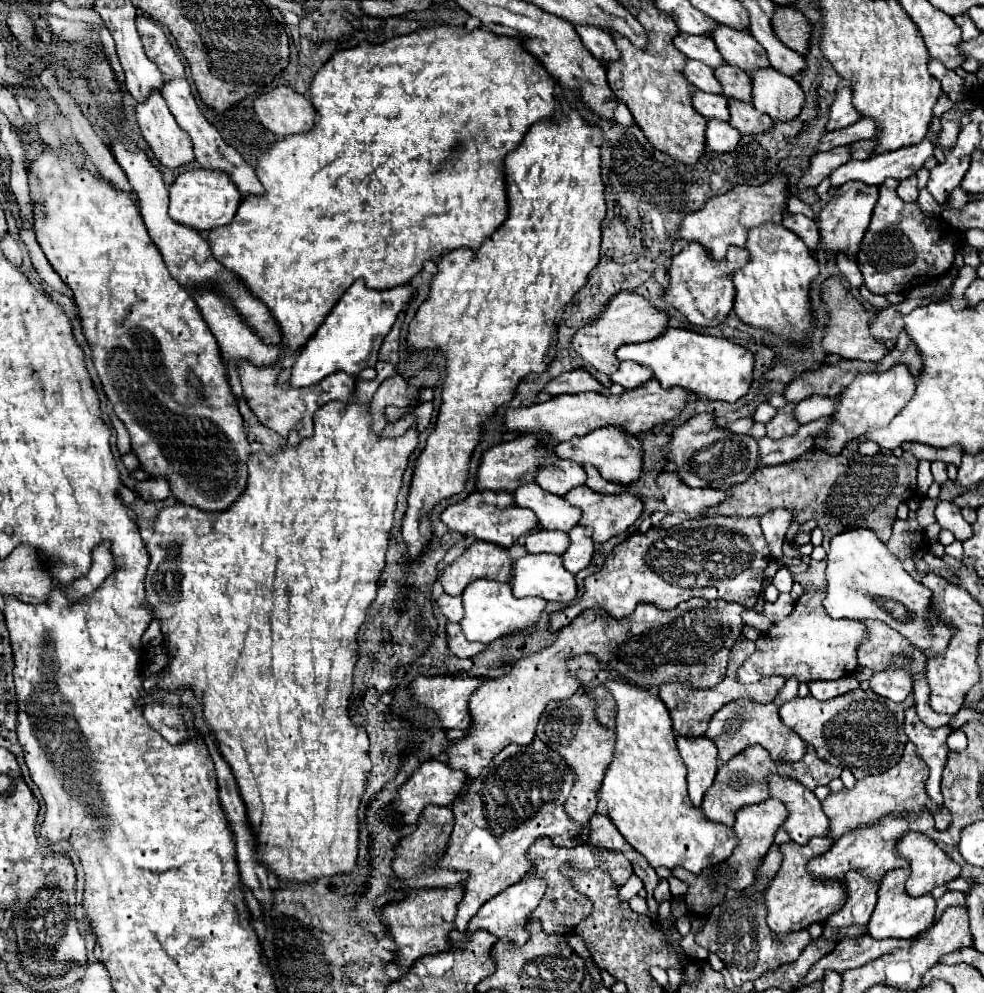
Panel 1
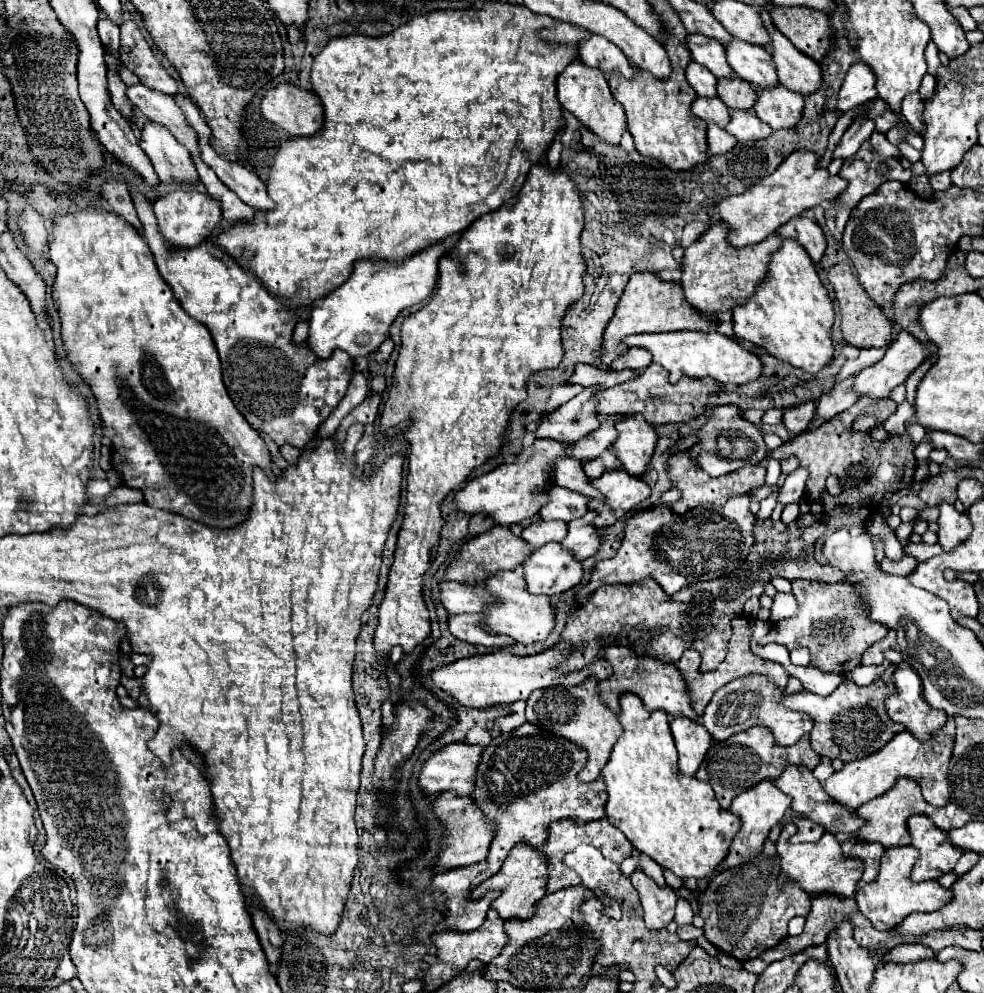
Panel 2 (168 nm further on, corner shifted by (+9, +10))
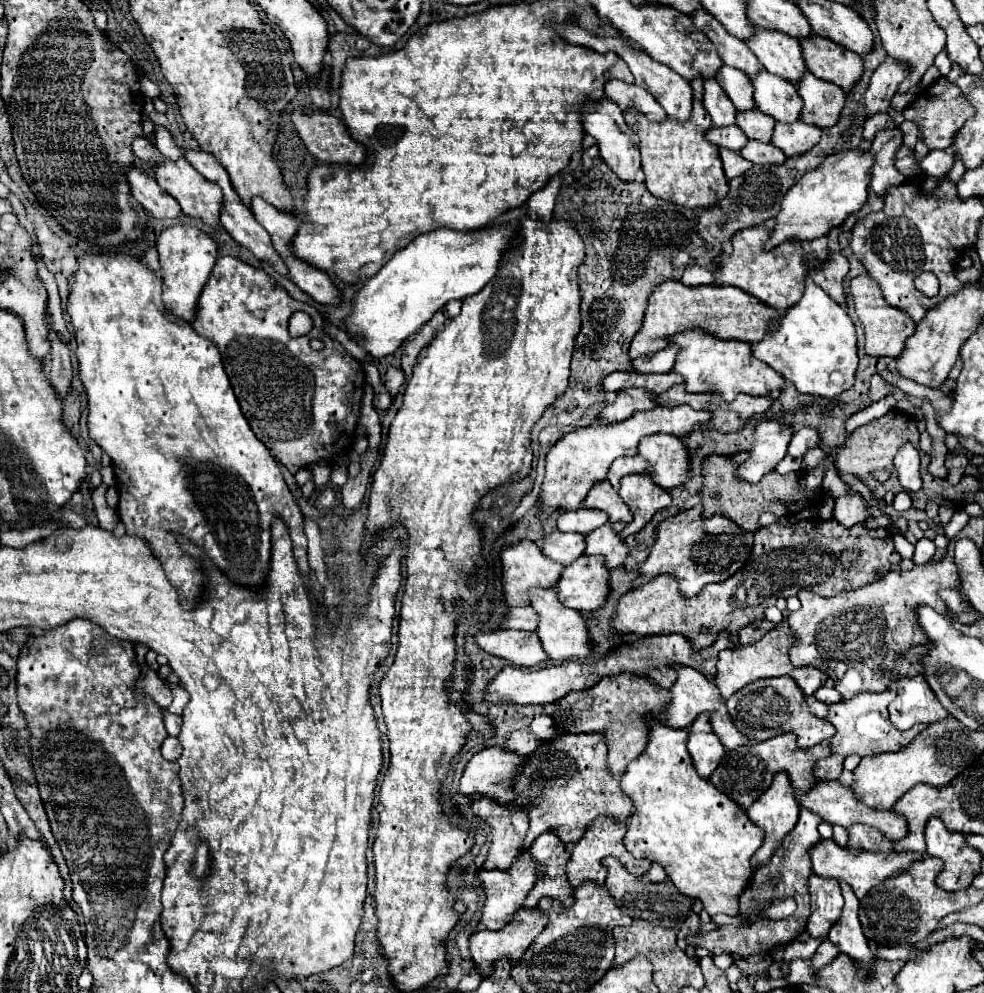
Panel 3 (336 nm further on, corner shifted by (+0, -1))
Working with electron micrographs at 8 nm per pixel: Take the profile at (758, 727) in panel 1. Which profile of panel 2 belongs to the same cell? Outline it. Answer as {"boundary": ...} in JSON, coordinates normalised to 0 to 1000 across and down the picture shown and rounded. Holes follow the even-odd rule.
{"boundary":[[[758,680],[752,684],[742,686],[734,694],[730,694],[715,714],[713,730],[724,738],[728,746],[736,746],[746,738],[758,736],[762,732],[783,732],[791,750],[807,750],[817,738],[823,738],[827,732],[827,724],[823,724],[819,718],[805,716],[795,708],[797,696],[789,692],[787,686],[783,686],[778,680]]]}

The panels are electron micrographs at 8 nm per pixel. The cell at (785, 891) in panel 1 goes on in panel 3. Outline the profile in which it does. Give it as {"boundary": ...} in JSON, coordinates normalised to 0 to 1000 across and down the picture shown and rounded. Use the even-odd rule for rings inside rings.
{"boundary":[[[832,846],[832,850],[828,850],[826,854],[822,854],[822,862],[824,862],[824,876],[826,876],[826,880],[830,880],[834,884],[849,884],[849,886],[861,888],[867,894],[867,898],[869,898],[869,902],[873,906],[887,892],[891,892],[893,888],[897,888],[905,880],[922,874],[926,868],[930,868],[930,866],[936,864],[936,860],[926,860],[926,858],[920,858],[920,860],[908,858],[903,862],[899,862],[899,860],[887,860],[887,858],[867,858],[867,856],[851,852],[847,846]]]}

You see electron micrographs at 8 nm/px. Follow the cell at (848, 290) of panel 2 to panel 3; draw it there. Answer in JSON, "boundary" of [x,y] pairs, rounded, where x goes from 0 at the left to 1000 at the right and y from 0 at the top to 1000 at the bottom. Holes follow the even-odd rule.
{"boundary":[[[885,278],[867,280],[863,286],[863,294],[865,294],[867,304],[869,304],[869,314],[877,326],[877,332],[879,332],[879,354],[883,359],[912,361],[920,350],[920,342],[924,338],[928,338],[930,324],[922,316],[918,316],[916,312],[910,312],[908,308],[903,308],[897,302],[895,292],[891,290],[889,282],[885,282]]]}

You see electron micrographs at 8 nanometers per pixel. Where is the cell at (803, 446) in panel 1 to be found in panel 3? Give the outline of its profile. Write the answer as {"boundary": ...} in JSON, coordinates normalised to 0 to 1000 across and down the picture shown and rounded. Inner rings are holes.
{"boundary":[[[887,379],[885,381],[885,393],[883,393],[883,399],[885,399],[885,405],[891,405],[891,403],[895,403],[899,397],[903,397],[905,395],[905,389],[903,387],[899,387],[897,383],[895,383],[895,379]]]}

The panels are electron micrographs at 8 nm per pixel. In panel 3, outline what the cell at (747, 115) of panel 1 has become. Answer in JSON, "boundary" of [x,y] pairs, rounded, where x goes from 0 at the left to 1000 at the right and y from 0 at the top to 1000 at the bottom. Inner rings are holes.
{"boundary":[[[761,141],[755,147],[753,157],[767,163],[767,165],[794,165],[794,163],[798,163],[798,157],[796,157],[796,153],[792,153],[792,149],[788,149],[784,143],[771,145],[769,141]]]}

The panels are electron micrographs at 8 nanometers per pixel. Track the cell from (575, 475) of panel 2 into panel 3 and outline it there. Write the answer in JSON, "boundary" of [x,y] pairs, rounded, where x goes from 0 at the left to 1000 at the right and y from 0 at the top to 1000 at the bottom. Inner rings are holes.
{"boundary":[[[611,483],[611,485],[603,487],[603,491],[599,493],[599,497],[595,502],[595,510],[617,516],[621,526],[641,526],[643,524],[641,514],[631,504],[627,493],[621,491],[621,487],[617,483]]]}

